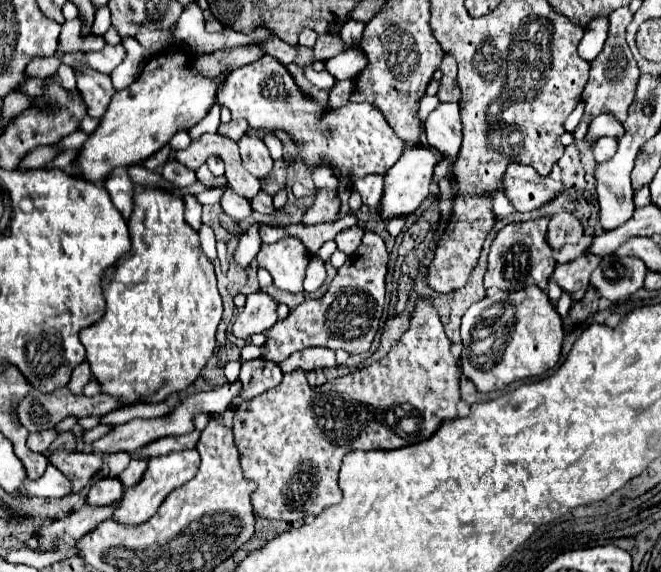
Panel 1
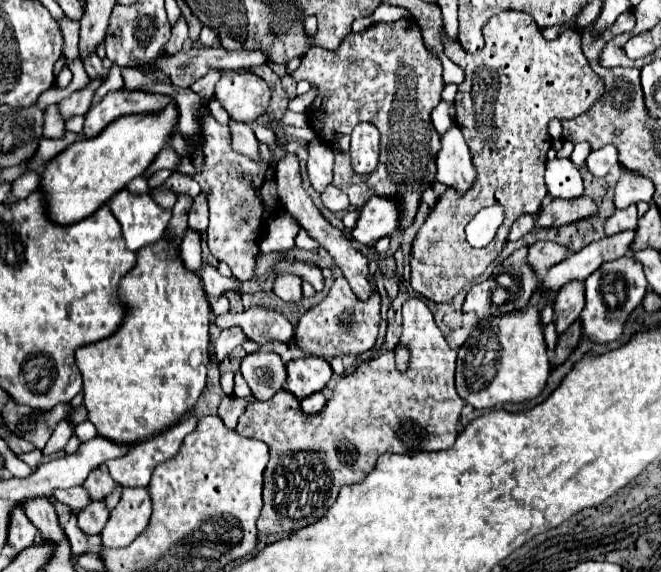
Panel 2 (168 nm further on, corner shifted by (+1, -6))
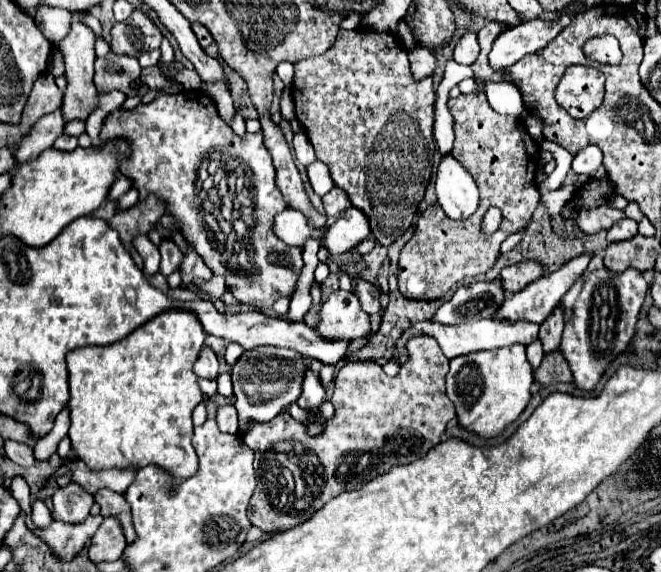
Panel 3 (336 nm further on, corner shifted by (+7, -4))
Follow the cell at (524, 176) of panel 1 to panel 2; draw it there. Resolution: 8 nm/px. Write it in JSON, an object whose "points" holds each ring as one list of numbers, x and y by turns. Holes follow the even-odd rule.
{"points":[[579,196,571,200,555,198,549,206,541,208,537,226,541,228,551,228,551,226,565,226,573,224,585,218,591,218,597,214,597,204,589,196]]}

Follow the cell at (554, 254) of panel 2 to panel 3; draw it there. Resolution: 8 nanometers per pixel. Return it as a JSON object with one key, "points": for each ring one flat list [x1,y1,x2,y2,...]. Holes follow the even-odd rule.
{"points":[[523,260,519,264,505,266,501,270,503,288,509,294,515,294,515,292,523,290,527,284,535,282,537,278,541,278,541,274,543,274,543,264,537,262,537,260]]}

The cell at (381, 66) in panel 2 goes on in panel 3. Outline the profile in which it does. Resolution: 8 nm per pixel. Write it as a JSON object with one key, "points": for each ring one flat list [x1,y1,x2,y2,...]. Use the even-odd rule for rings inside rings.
{"points":[[369,28,341,30,325,54,295,62,293,102,297,120,313,144,317,158,329,166,335,186,343,188,351,204,367,214,377,242,383,246,393,244,413,224,433,174,433,78,413,78,409,54,397,34]]}

